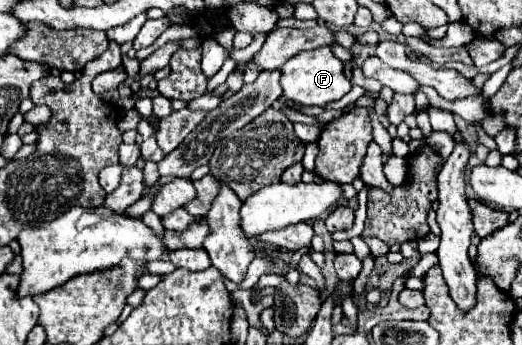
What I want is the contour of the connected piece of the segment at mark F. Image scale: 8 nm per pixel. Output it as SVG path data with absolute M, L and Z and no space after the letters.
M330 47L306 51L294 55L290 61L284 65L284 75L282 75L282 89L284 95L300 105L326 105L330 101L342 99L350 91L352 83L344 75L344 63L332 53Z

